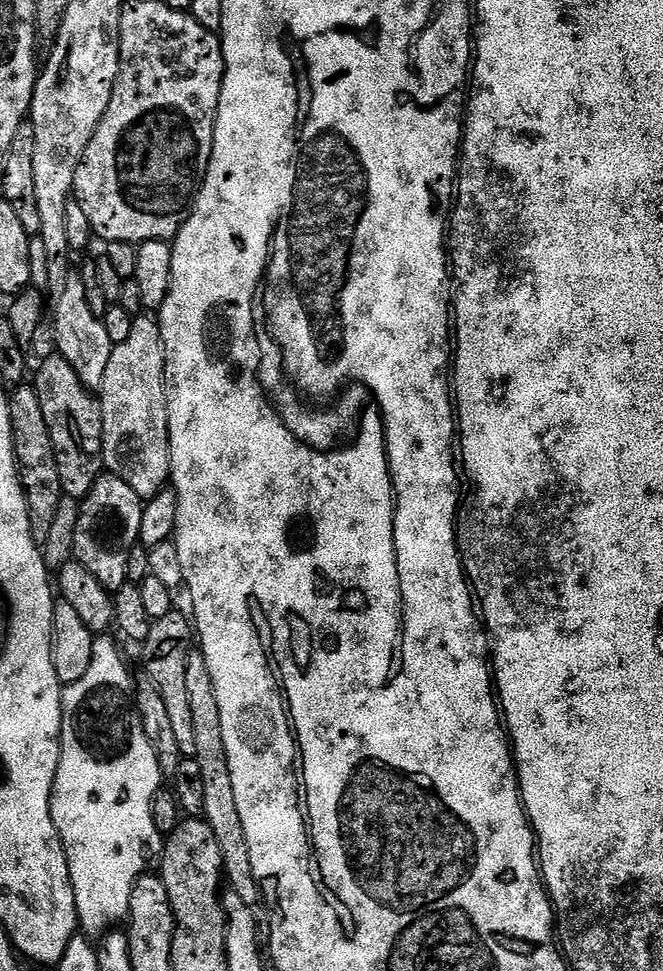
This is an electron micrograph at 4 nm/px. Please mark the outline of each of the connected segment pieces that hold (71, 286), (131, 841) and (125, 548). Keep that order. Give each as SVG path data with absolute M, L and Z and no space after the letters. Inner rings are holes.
M73 274L70 282L66 282L66 290L55 297L56 304L56 344L59 355L63 356L70 366L79 374L80 381L89 390L99 390L102 386L102 374L106 374L106 365L110 363L110 354L114 345L106 334L103 319L90 310L90 302L86 298L86 286L79 274Z
M100 634L94 639L94 650L90 658L90 670L82 674L78 682L67 685L62 692L62 726L60 727L60 761L52 787L52 821L60 835L60 841L64 843L66 858L70 866L70 882L74 886L74 902L76 903L76 919L79 927L85 933L100 932L107 933L115 929L119 922L127 921L130 910L130 894L134 890L134 882L139 876L149 871L148 863L155 861L162 852L162 837L160 831L154 826L152 817L152 799L162 788L162 777L158 758L154 758L154 746L146 738L146 734L140 725L140 715L136 713L136 702L134 699L134 679L128 673L128 664L120 653L120 648L111 640L111 635Z
M102 474L94 482L90 494L80 501L78 530L74 530L75 563L86 566L102 586L115 594L123 584L128 583L128 563L130 550L137 547L142 530L142 510L145 501L140 499L122 478Z

